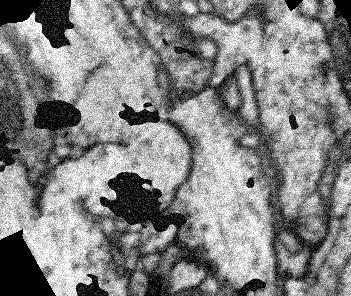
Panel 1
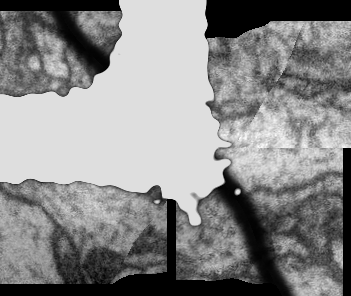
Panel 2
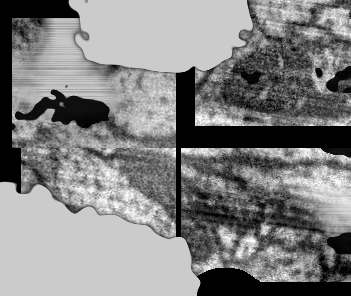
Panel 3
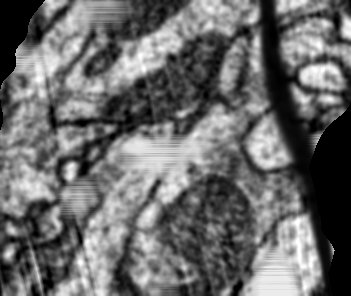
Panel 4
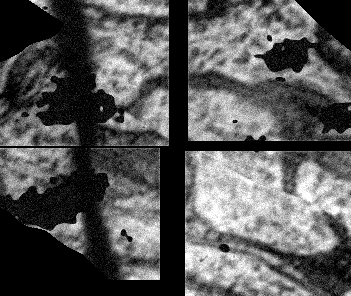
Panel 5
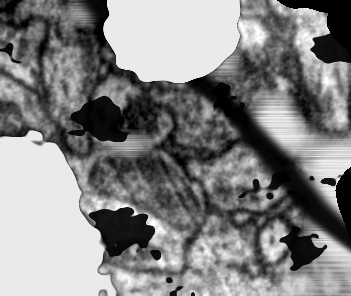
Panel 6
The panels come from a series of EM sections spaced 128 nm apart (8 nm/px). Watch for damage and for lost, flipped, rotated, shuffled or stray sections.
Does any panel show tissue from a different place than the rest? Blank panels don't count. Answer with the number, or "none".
5

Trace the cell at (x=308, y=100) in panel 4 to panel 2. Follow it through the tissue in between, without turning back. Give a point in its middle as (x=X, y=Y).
(x=50, y=45)

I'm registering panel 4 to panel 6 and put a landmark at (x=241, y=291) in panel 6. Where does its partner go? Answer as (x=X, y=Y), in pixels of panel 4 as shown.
(x=33, y=128)

